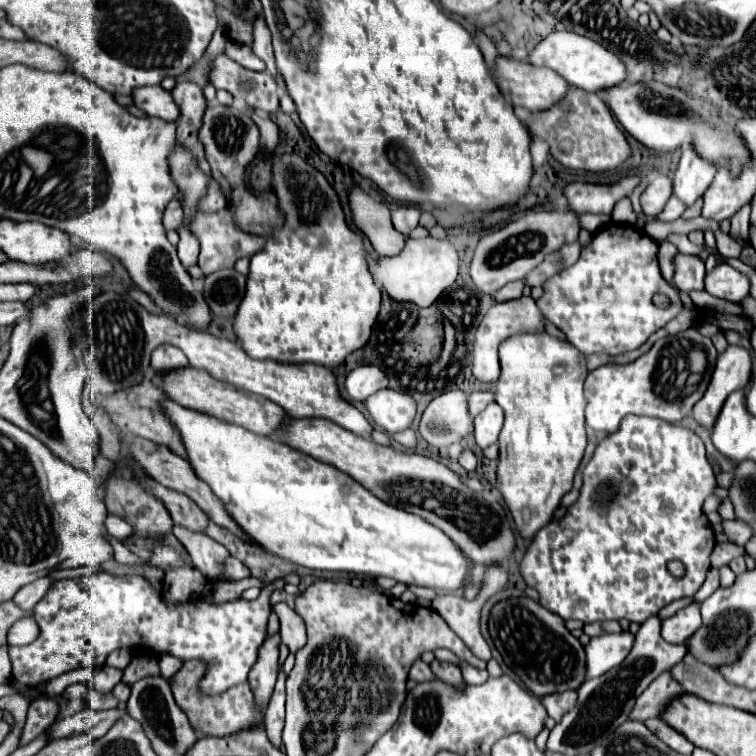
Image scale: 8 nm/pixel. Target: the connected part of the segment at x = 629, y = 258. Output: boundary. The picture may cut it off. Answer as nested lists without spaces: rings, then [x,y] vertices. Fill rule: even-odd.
[[[610,223],[608,229],[598,231],[572,267],[544,283],[544,295],[538,299],[538,305],[548,321],[564,331],[568,341],[584,355],[634,351],[682,309],[678,293],[660,273],[658,243],[626,223]],[[654,293],[666,295],[670,305],[666,309],[656,307],[652,303]]]

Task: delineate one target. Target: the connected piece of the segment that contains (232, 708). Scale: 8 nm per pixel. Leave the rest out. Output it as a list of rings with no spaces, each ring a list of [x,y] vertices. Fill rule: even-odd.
[[[192,659],[182,665],[182,669],[172,677],[172,693],[180,709],[188,715],[190,725],[200,733],[202,737],[212,737],[212,735],[234,735],[242,729],[256,729],[262,723],[262,711],[254,699],[254,693],[248,685],[248,681],[230,687],[228,691],[222,693],[222,697],[200,697],[196,693],[196,685],[200,685],[200,677],[204,677],[206,665],[204,661]]]

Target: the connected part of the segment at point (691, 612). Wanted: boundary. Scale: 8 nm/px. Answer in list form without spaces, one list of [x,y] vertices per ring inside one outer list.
[[[694,601],[692,605],[680,609],[676,615],[662,621],[662,637],[668,643],[686,643],[700,625],[700,603]]]

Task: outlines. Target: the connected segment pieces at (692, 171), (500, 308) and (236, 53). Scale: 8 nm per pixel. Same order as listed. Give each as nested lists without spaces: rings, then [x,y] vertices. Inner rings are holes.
[[[688,145],[680,157],[678,171],[674,173],[674,195],[690,207],[708,189],[716,171],[718,171],[718,165],[704,161],[696,153],[696,149]]]
[[[518,297],[512,301],[502,301],[494,303],[488,313],[484,315],[482,323],[476,329],[476,339],[474,339],[474,353],[472,353],[472,373],[478,381],[492,383],[498,381],[500,377],[500,363],[498,363],[498,345],[508,339],[510,335],[516,333],[542,333],[544,331],[546,317],[540,313],[536,301],[532,297]]]
[[[226,41],[226,55],[230,59],[234,59],[236,63],[240,63],[242,67],[246,69],[252,69],[252,71],[266,71],[264,69],[264,61],[260,61],[250,47],[246,45],[234,45],[232,41]]]

